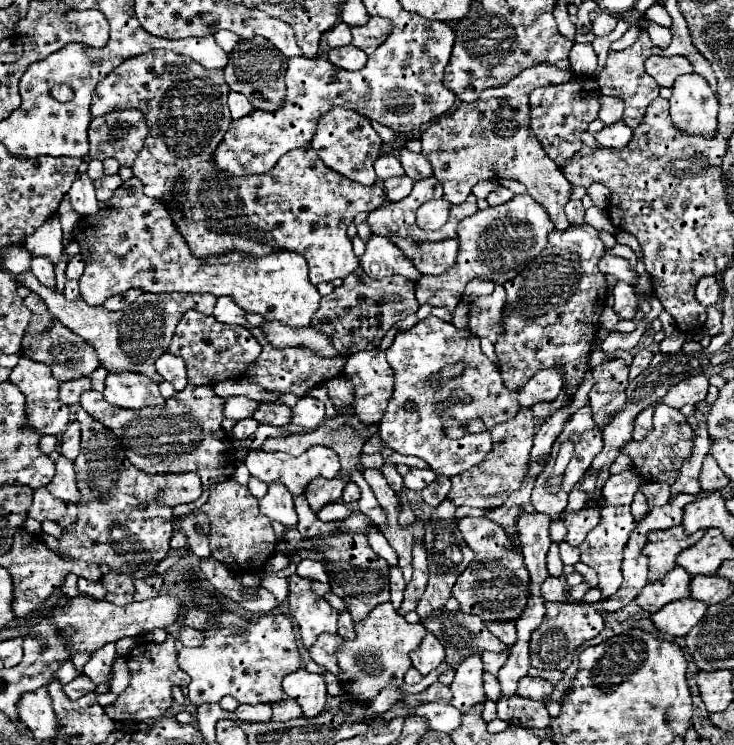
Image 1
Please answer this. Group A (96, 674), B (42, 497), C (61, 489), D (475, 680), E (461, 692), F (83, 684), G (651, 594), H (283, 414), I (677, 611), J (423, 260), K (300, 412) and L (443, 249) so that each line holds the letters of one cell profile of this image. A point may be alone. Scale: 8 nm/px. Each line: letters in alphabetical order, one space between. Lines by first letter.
A
B
C
D E
F
G
H
I
J L
K

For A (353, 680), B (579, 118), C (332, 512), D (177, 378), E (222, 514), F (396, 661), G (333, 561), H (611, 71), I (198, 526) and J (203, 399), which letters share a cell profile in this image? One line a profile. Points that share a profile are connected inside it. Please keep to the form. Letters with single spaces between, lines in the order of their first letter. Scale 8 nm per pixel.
A F
B
C
D
E
G
H
I
J

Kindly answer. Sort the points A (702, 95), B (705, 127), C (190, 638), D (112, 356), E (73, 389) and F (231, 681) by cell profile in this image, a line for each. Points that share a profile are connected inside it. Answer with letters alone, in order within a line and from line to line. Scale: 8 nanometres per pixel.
A B
C
D
E
F

